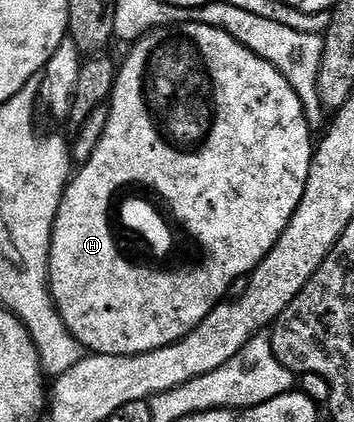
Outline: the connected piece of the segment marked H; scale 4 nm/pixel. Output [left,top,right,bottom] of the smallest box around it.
[49,21,315,356]

